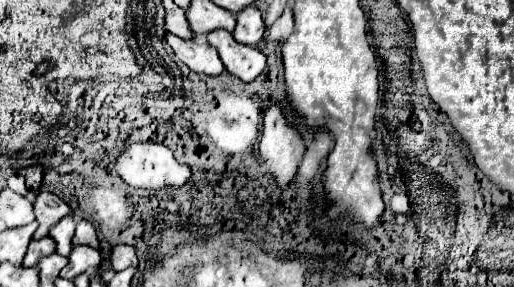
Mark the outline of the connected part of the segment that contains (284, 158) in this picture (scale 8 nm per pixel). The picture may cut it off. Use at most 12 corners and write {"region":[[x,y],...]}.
{"region":[[281,102],[265,110],[259,154],[277,186],[295,178],[305,144]]}

